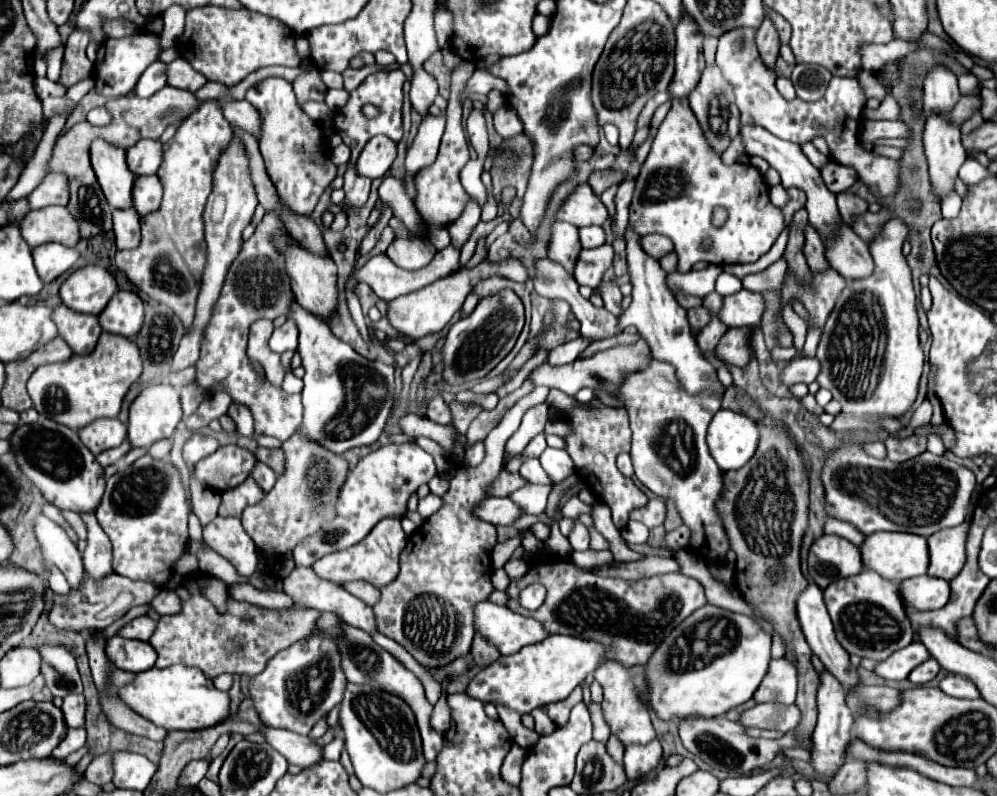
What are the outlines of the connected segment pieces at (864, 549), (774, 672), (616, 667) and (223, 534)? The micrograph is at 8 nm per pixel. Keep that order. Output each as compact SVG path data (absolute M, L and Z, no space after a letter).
M875 532L865 536L863 544L859 546L863 566L867 570L877 572L879 576L891 580L891 582L901 582L905 578L913 576L923 576L929 566L929 548L927 548L927 538L917 536L917 534L905 534L905 532Z
M785 658L771 660L769 670L757 688L753 700L755 702L779 702L793 704L797 694L797 672L791 662Z
M605 660L599 666L599 670L595 670L595 680L605 690L605 698L601 702L601 708L603 708L603 718L611 728L611 734L617 736L617 740L623 746L651 742L655 738L655 730L649 720L649 710L647 710L647 706L643 706L643 700L639 698L635 684L629 680L629 672L623 672L623 666L619 662Z
M217 516L205 526L205 542L211 550L227 558L241 576L257 572L257 548L249 534L243 530L239 518Z

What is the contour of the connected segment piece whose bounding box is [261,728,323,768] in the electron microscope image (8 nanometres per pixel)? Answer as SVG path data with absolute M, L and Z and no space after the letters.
M263 728L261 734L265 734L267 742L277 752L281 752L289 764L311 768L313 764L319 764L323 760L323 748L317 742L313 742L309 736L291 734L287 730L277 730L277 728Z

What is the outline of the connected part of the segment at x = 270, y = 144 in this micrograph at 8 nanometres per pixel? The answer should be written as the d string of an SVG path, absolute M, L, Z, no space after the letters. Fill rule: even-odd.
M265 78L253 90L247 92L245 100L249 100L263 118L263 134L259 140L261 154L265 160L265 170L279 190L279 200L295 214L309 216L323 190L337 176L337 168L333 162L323 160L321 154L321 124L311 120L299 106L293 94L293 88L283 78Z

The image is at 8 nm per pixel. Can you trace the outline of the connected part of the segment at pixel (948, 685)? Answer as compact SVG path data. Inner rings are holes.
M947 676L941 680L939 688L945 694L955 696L955 698L979 698L977 686L969 678L963 678L963 676Z

